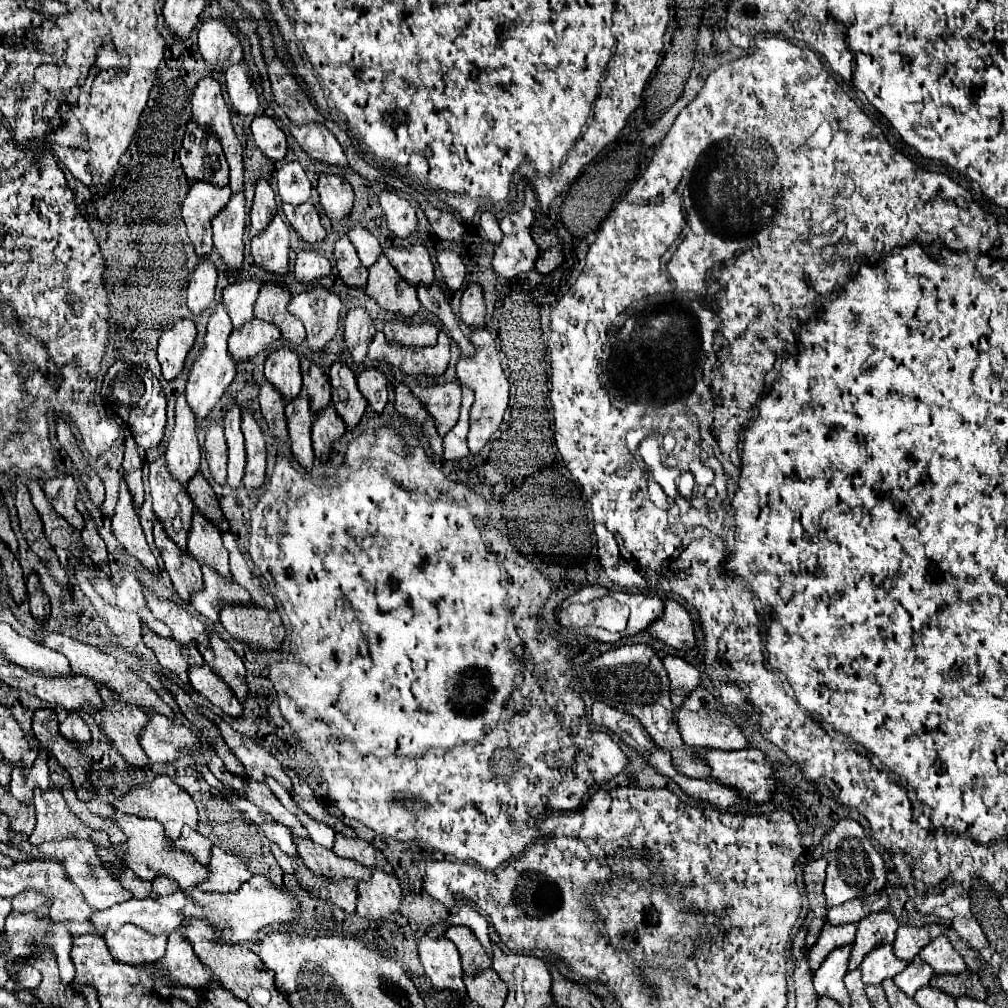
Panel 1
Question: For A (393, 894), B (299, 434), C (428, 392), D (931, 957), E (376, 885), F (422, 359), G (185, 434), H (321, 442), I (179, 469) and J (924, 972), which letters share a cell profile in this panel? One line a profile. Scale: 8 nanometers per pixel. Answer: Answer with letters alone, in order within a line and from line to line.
A E
B
C
D
F
G I
H
J

